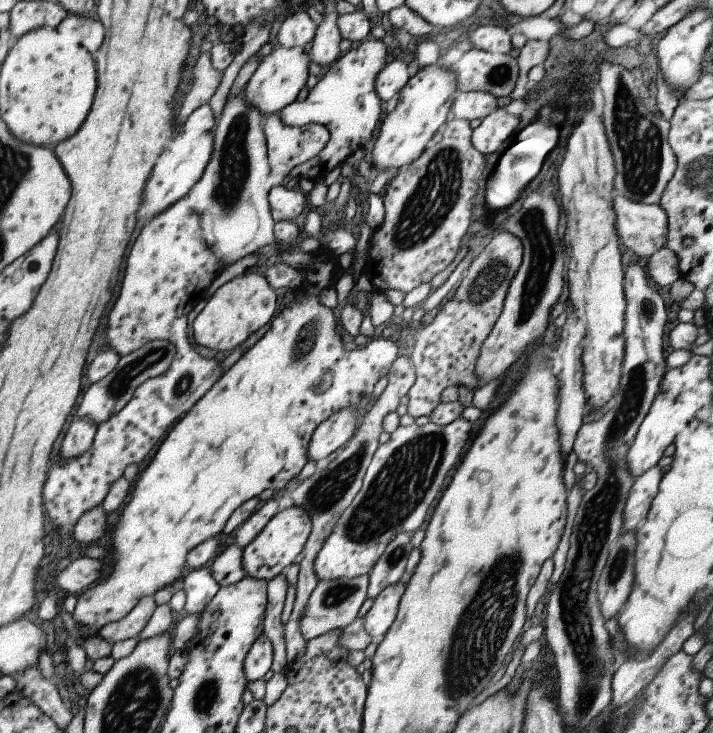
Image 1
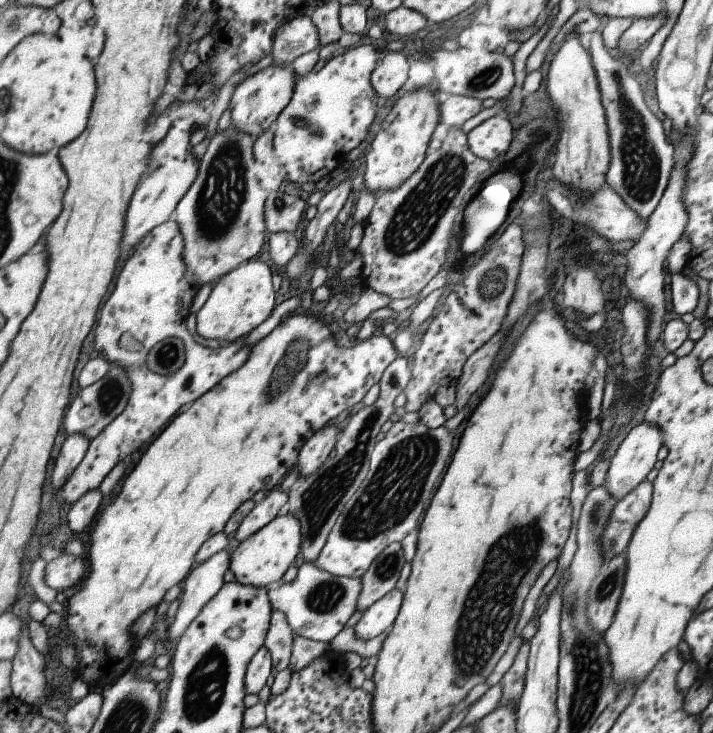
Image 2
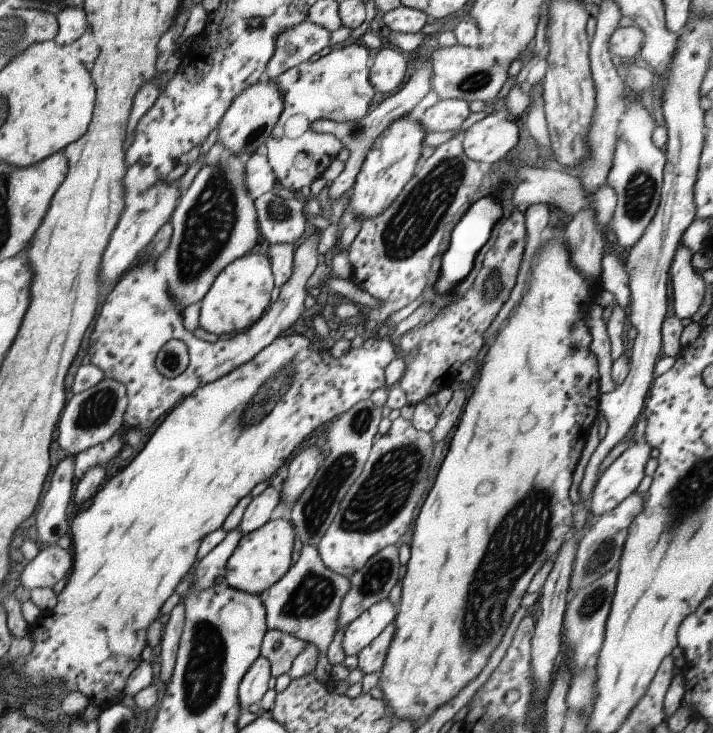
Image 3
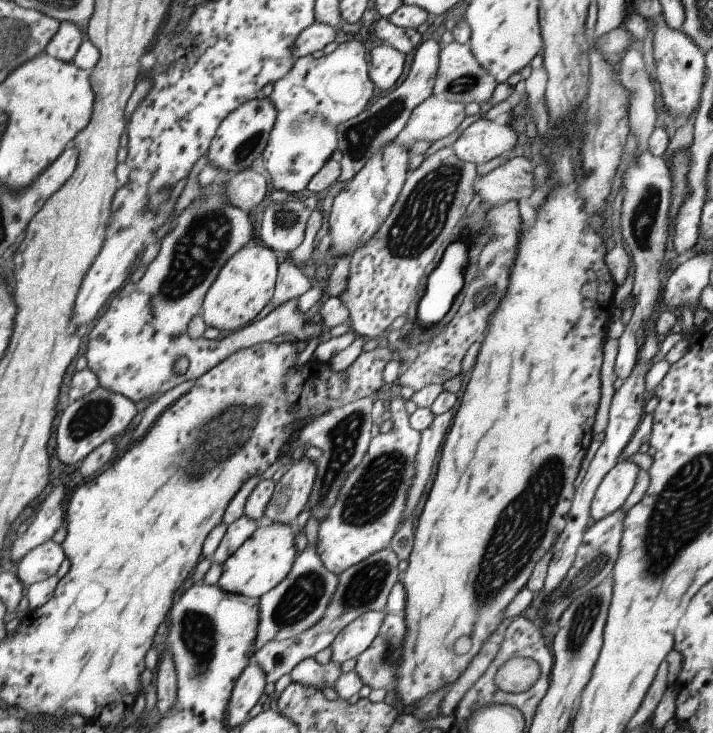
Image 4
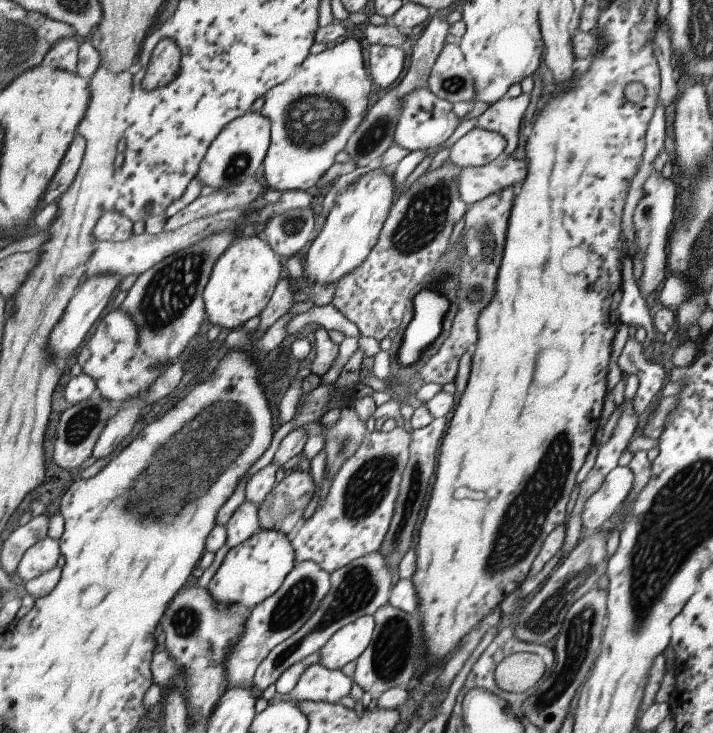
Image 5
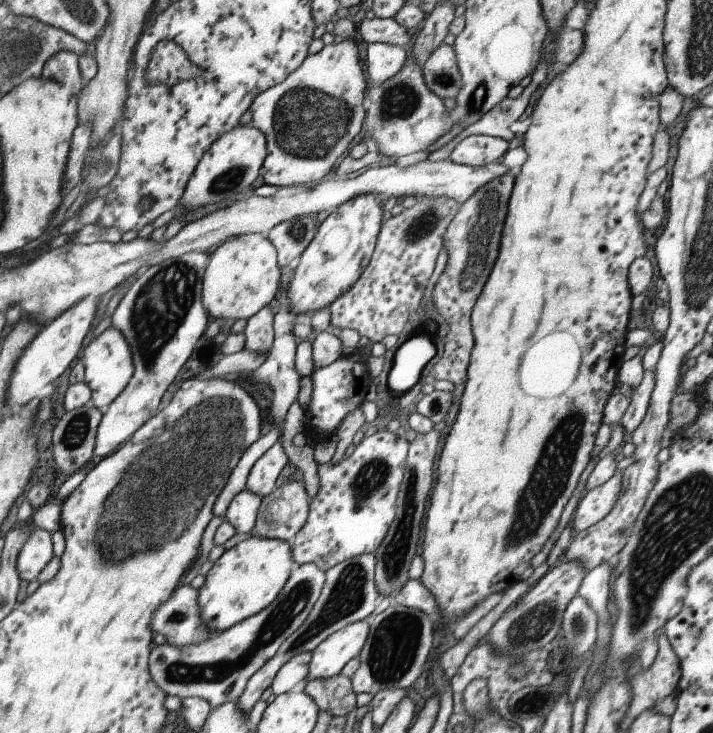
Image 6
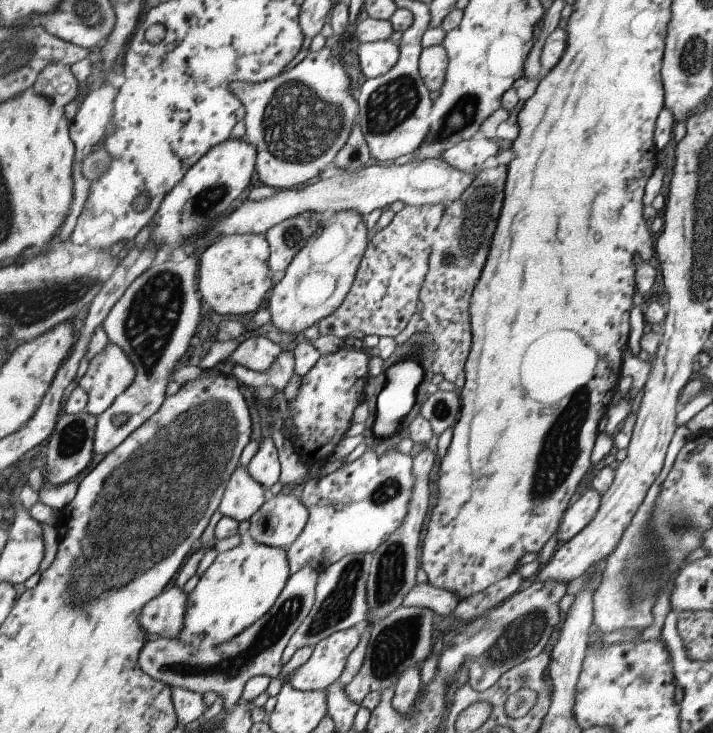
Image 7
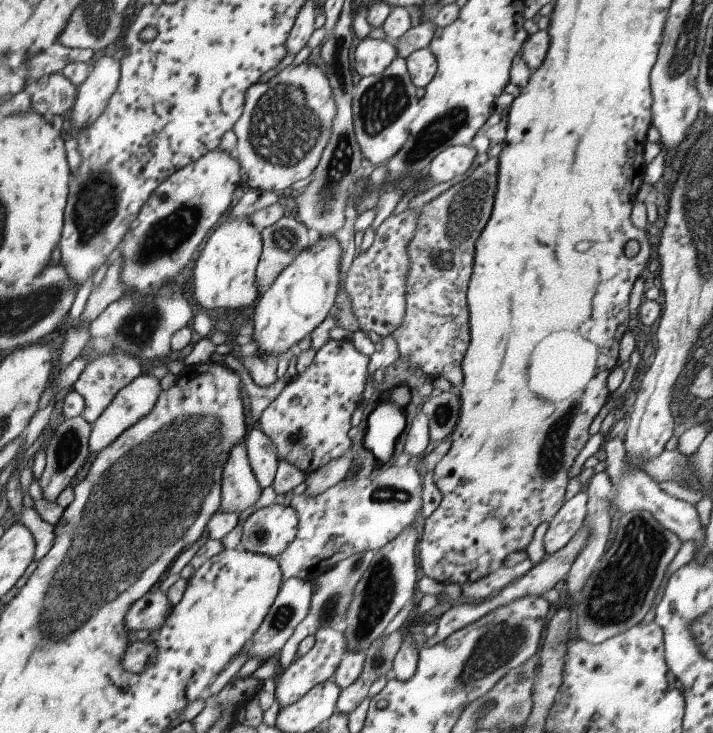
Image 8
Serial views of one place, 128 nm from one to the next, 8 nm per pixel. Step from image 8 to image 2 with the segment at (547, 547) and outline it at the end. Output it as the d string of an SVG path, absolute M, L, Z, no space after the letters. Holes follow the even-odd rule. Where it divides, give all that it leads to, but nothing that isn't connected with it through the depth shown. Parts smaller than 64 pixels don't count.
M643 421L631 428L625 438L621 440L608 464L603 480L608 493L617 501L645 479L647 473L653 468L653 464L657 460L657 450L662 446L663 435L664 432L657 425L650 425Z

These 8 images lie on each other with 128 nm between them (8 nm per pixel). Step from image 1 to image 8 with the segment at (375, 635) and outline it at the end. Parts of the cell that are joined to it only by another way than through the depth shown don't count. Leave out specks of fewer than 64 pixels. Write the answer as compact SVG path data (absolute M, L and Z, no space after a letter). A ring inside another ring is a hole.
M320 628L314 634L314 643L311 650L308 650L303 656L300 656L295 661L289 661L285 665L285 670L281 673L281 676L275 683L273 694L277 696L279 709L299 700L303 694L310 688L313 688L316 684L331 679L345 652L345 639L341 632L341 628Z

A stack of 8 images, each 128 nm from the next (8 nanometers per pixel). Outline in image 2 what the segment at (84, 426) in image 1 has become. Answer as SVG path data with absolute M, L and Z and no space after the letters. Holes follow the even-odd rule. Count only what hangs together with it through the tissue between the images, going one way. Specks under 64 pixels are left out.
M81 433L69 434L59 450L59 456L55 460L55 468L51 474L53 490L62 485L62 482L70 475L70 472L81 462L90 440Z

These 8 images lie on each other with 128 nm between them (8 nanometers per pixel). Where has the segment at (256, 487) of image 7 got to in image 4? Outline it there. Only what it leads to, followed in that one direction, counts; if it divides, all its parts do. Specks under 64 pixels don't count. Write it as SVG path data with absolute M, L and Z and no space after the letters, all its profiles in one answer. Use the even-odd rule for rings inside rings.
M244 515L229 526L226 526L226 532L217 549L208 558L212 564L222 565L249 536L256 530L255 522L248 520Z

